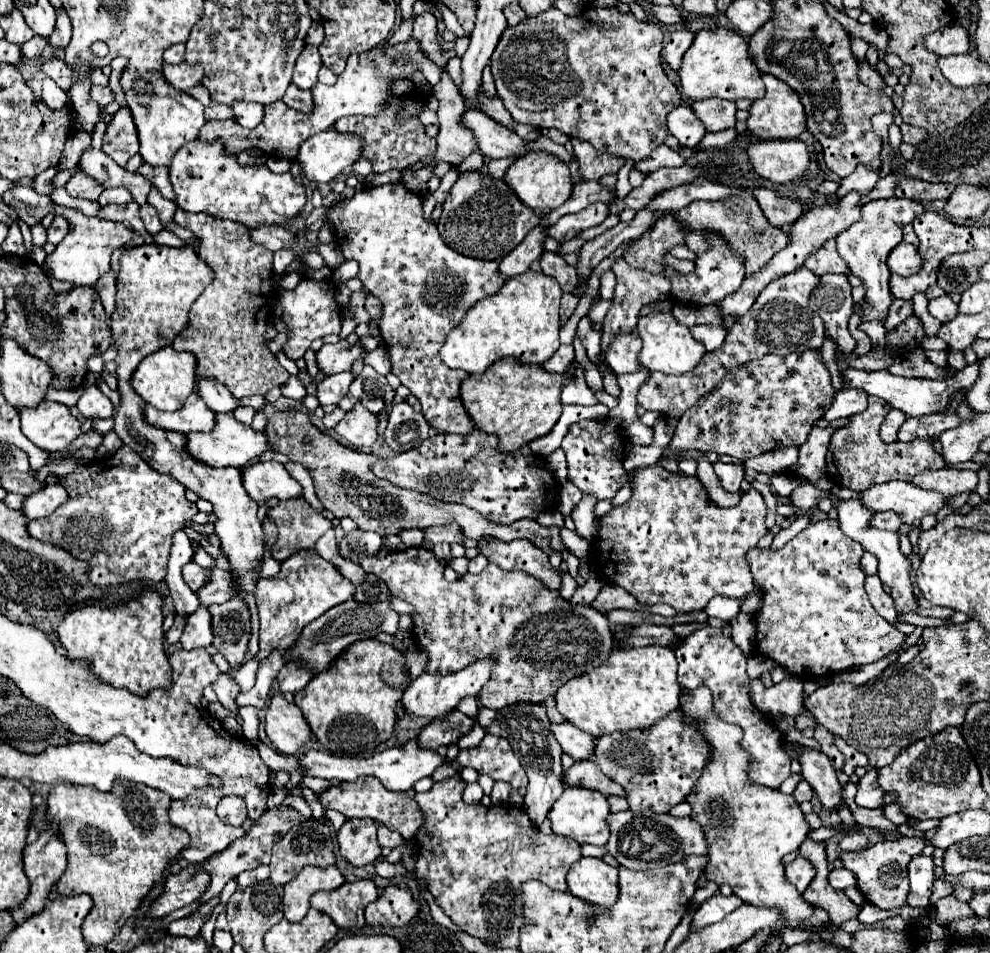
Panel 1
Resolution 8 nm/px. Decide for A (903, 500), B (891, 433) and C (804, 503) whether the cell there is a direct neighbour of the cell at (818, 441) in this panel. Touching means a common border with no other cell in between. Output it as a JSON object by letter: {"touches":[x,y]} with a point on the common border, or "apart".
{"A":"apart","B":"apart","C":{"touches":[808,481]}}

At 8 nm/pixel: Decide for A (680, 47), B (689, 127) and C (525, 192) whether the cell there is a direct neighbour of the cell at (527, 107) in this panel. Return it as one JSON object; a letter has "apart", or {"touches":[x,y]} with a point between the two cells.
{"A":{"touches":[662,47]},"B":{"touches":[666,119]},"C":"apart"}

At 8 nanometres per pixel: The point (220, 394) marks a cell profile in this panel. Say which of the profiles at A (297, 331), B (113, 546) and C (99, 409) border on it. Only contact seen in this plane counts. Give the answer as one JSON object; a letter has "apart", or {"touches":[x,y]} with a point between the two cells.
{"A":"apart","B":"apart","C":"apart"}

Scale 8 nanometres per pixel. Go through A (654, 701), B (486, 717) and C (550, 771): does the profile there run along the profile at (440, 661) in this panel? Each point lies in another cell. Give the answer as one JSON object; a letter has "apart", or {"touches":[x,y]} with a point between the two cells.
{"A":{"touches":[584,673]},"B":{"touches":[489,708]},"C":{"touches":[521,700]}}

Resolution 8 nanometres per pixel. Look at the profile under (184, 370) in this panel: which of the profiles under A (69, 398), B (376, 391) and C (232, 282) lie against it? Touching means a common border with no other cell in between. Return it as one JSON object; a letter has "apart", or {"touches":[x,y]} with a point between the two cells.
{"A":"apart","B":"apart","C":{"touches":[191,353]}}

